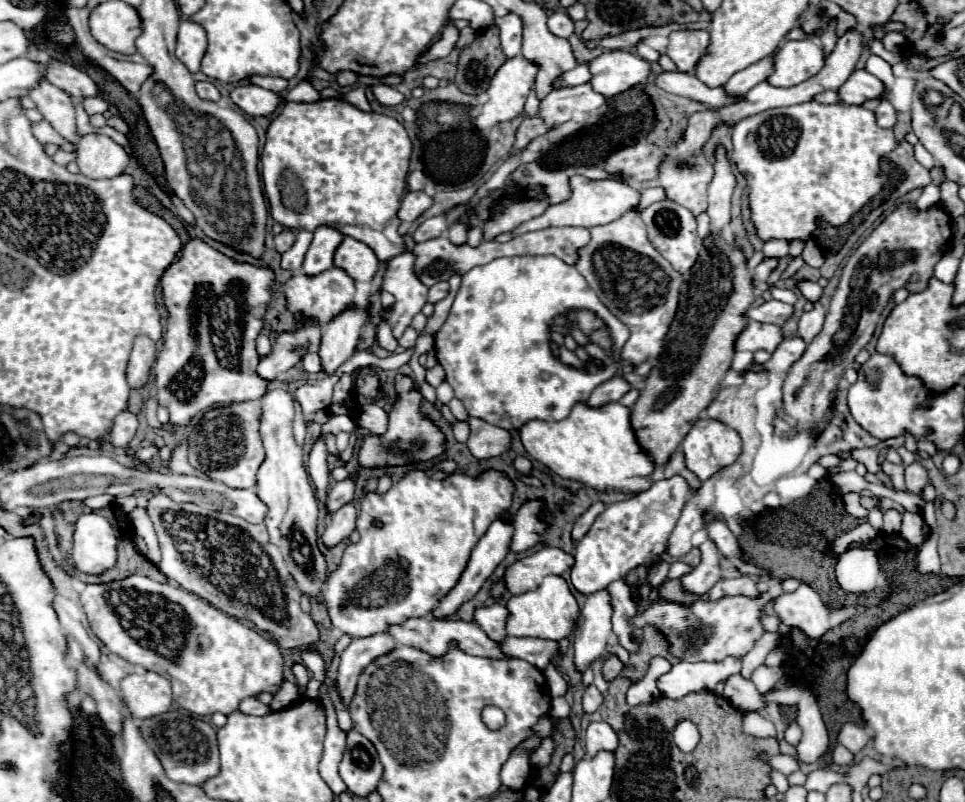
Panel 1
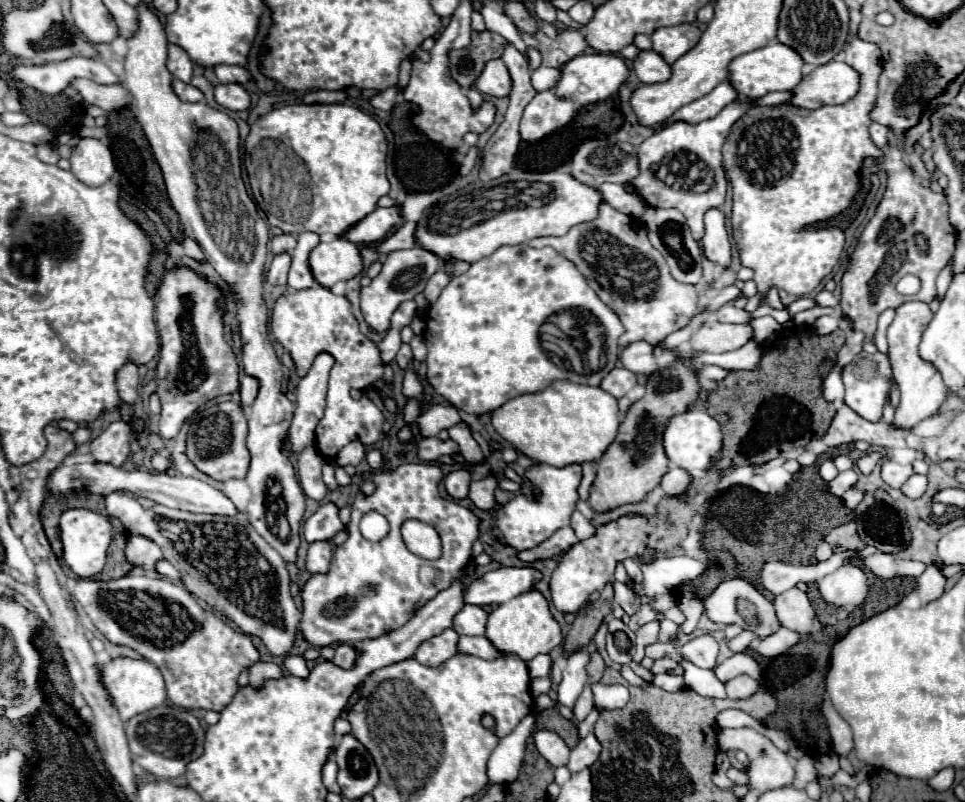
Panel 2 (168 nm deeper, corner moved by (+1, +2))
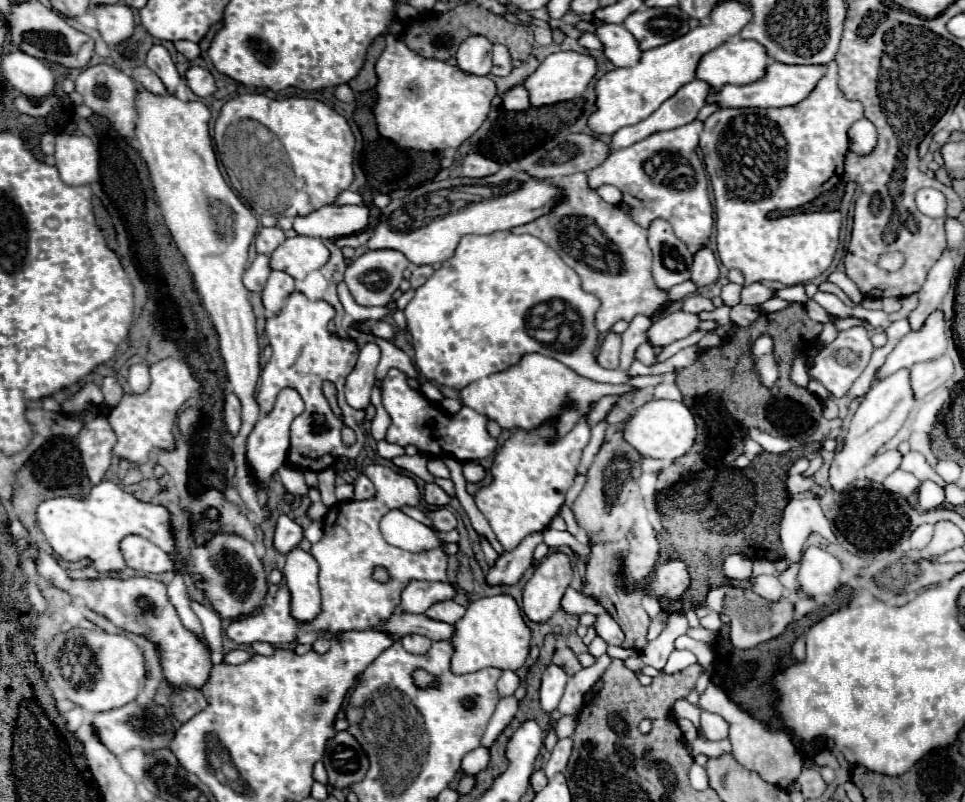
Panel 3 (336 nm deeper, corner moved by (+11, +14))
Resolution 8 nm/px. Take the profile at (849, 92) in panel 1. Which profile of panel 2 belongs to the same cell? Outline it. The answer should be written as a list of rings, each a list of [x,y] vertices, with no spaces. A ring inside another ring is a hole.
[[[847,63],[819,65],[805,73],[803,81],[793,89],[793,99],[789,103],[801,109],[847,103],[857,95],[859,81],[861,75]]]

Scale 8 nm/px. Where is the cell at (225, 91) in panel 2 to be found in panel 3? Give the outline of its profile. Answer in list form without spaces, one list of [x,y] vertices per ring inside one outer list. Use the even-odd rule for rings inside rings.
[[[189,67],[187,71],[185,71],[185,83],[187,83],[187,87],[197,95],[197,97],[209,97],[213,91],[215,91],[215,79],[213,79],[213,75],[207,71],[207,69],[203,69],[203,67]]]

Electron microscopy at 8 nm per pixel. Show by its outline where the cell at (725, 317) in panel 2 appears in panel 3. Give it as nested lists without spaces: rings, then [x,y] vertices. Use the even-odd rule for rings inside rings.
[[[695,293],[695,295],[681,301],[681,311],[685,311],[685,313],[699,313],[699,311],[713,311],[713,309],[715,307],[713,307],[711,299],[701,297],[699,293]]]

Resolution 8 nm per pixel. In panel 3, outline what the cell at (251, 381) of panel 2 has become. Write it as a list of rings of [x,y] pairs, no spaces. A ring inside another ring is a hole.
[[[229,393],[225,399],[225,425],[233,437],[241,429],[241,403],[233,393]]]

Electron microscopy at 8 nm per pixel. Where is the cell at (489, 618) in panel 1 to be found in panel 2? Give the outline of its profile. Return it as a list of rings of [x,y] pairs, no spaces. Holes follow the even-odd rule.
[[[465,605],[453,621],[453,629],[459,635],[485,635],[489,613],[479,605]]]

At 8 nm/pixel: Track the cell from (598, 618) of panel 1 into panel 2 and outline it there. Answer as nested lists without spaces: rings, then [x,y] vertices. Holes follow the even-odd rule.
[[[577,649],[573,653],[569,653],[567,657],[567,667],[563,671],[563,681],[559,683],[559,697],[557,701],[573,707],[573,703],[577,701],[579,693],[583,691],[583,687],[587,685],[587,663],[589,663],[589,651],[587,649]]]

